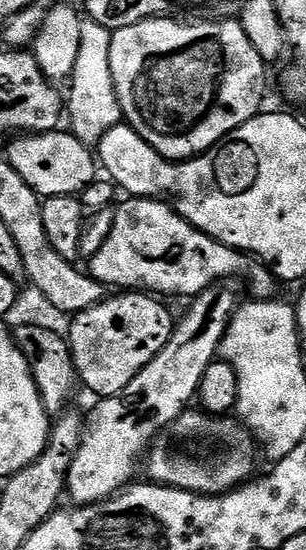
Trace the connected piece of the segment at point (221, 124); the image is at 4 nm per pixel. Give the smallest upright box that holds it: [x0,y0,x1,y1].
[110,17,267,161]

